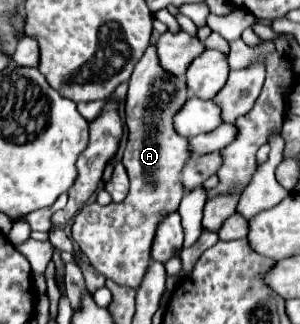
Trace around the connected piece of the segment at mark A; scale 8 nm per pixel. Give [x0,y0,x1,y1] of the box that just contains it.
[73,44,189,288]

